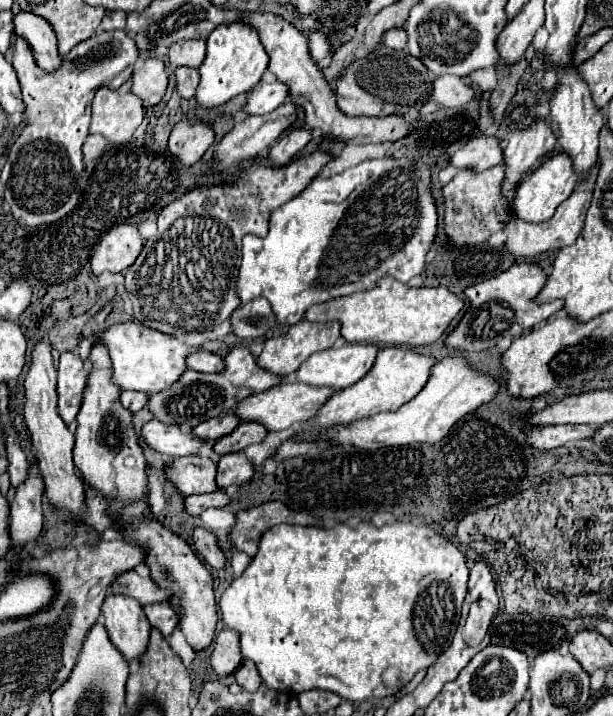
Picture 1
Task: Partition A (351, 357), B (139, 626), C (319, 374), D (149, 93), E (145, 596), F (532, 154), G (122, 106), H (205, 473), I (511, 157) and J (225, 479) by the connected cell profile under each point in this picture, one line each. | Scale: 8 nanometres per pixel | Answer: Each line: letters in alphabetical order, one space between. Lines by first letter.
A C
B
D
E
F I
G
H
J

